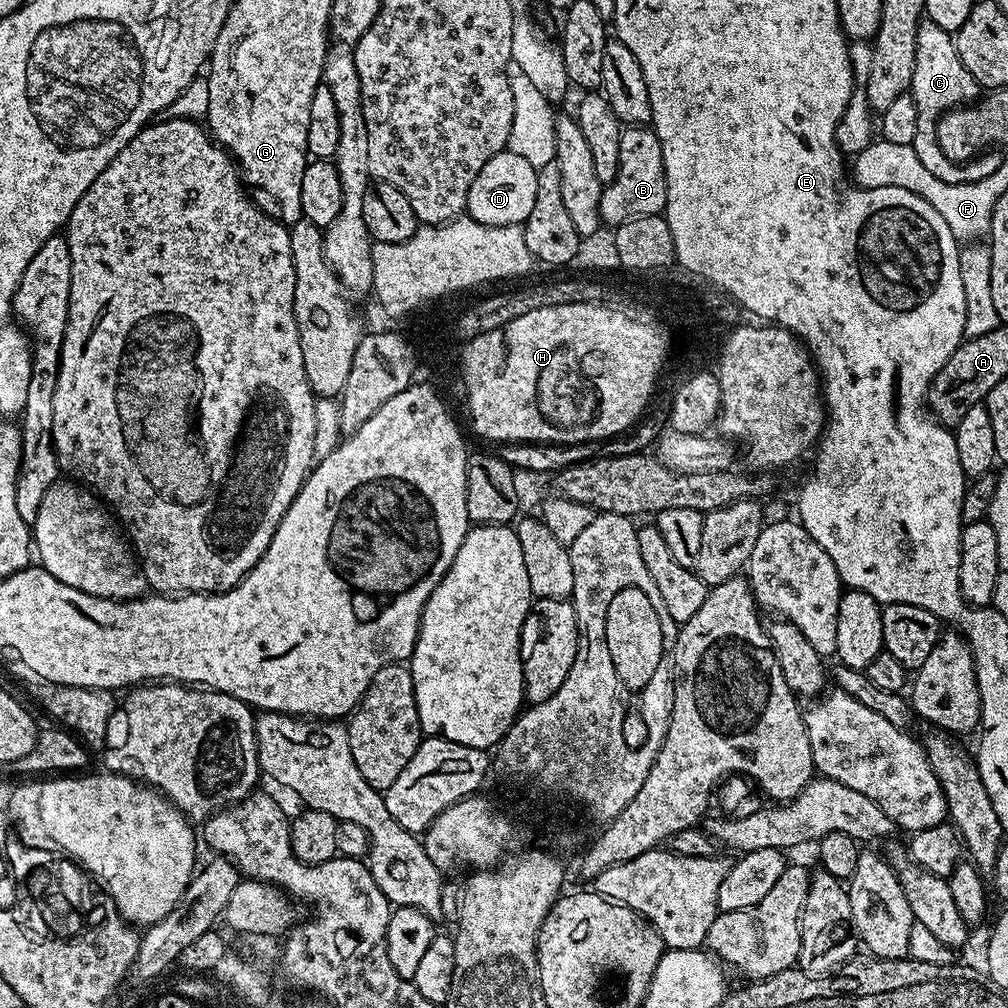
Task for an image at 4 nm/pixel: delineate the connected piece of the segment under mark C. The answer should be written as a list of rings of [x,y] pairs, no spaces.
[[[922,19],[917,30],[917,58],[914,63],[914,76],[910,89],[910,95],[914,98],[914,106],[918,106],[918,134],[914,134],[914,142],[911,146],[926,169],[943,182],[978,182],[980,179],[989,178],[990,174],[994,174],[1001,164],[1001,153],[996,150],[985,150],[979,156],[961,162],[946,158],[946,154],[942,154],[942,146],[938,146],[936,123],[941,116],[952,108],[973,103],[981,92],[981,85],[977,84],[970,70],[966,70],[966,66],[962,66],[958,58],[953,33],[942,30],[942,26],[934,26],[932,20]]]

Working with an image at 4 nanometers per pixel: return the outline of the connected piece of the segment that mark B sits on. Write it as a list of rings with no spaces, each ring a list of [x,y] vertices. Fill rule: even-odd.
[[[629,124],[620,130],[620,162],[618,174],[604,185],[600,199],[600,218],[605,225],[619,226],[635,216],[658,216],[666,206],[668,183],[662,162],[660,134],[655,128]]]

